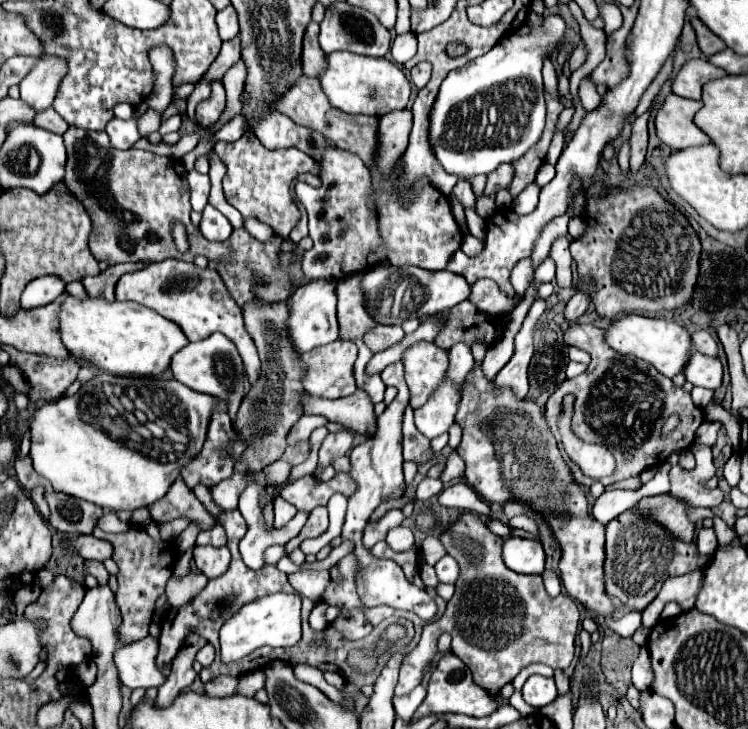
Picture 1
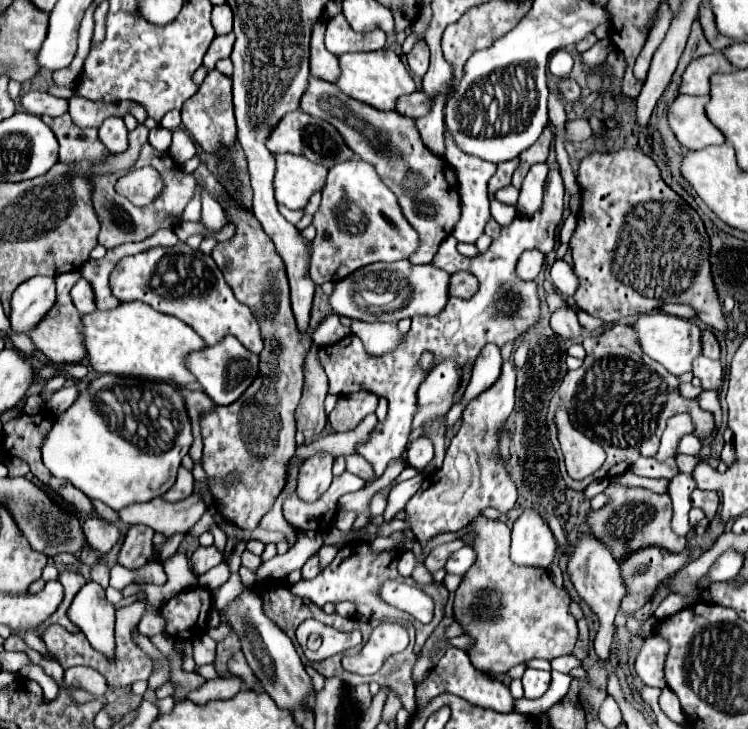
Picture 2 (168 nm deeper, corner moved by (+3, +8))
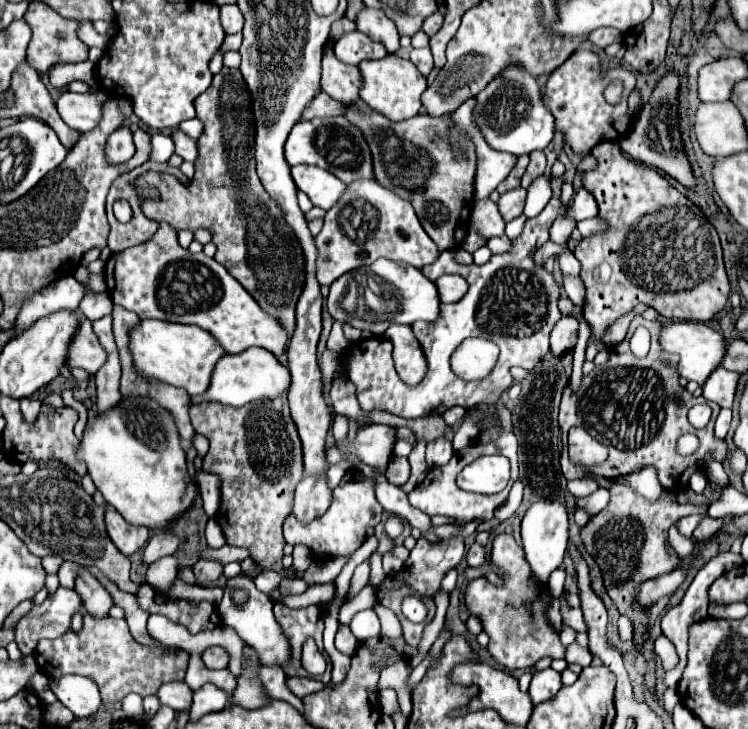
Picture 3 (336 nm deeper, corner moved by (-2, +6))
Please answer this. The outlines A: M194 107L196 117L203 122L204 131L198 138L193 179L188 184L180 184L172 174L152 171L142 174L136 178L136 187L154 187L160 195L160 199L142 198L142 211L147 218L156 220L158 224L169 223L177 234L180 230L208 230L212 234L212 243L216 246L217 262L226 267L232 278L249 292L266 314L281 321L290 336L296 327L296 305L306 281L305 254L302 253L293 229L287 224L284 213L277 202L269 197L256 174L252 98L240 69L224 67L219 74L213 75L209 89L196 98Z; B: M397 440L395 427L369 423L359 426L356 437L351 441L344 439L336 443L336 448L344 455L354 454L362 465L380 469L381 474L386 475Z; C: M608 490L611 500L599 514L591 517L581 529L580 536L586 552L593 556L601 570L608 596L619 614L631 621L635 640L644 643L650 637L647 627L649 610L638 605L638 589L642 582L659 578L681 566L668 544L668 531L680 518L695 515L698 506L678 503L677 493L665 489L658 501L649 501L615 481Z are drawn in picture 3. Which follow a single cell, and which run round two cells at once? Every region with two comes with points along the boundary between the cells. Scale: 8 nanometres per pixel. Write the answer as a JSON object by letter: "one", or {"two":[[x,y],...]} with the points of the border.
{"A":"one","B":"one","C":"one"}

